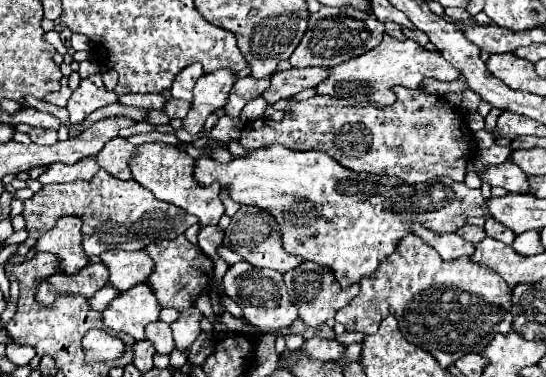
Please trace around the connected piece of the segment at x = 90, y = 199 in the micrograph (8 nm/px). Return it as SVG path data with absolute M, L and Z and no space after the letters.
M104 169L96 173L92 181L74 181L62 185L44 185L30 201L24 203L24 219L30 237L38 239L48 229L56 225L60 217L78 215L84 219L82 225L82 245L88 255L100 255L108 249L124 249L136 251L144 249L152 241L164 237L178 237L190 225L196 225L196 217L188 217L176 205L164 203L156 199L148 189L144 189L138 181L128 179L120 181L108 175Z

